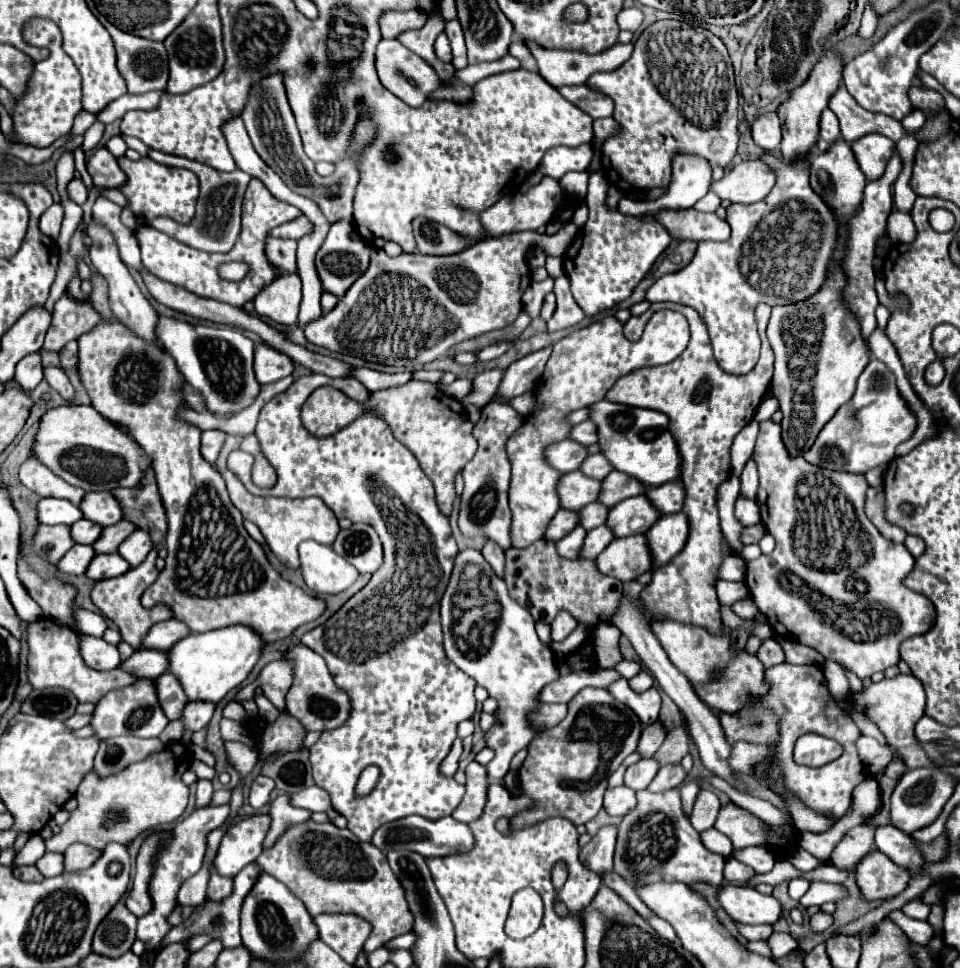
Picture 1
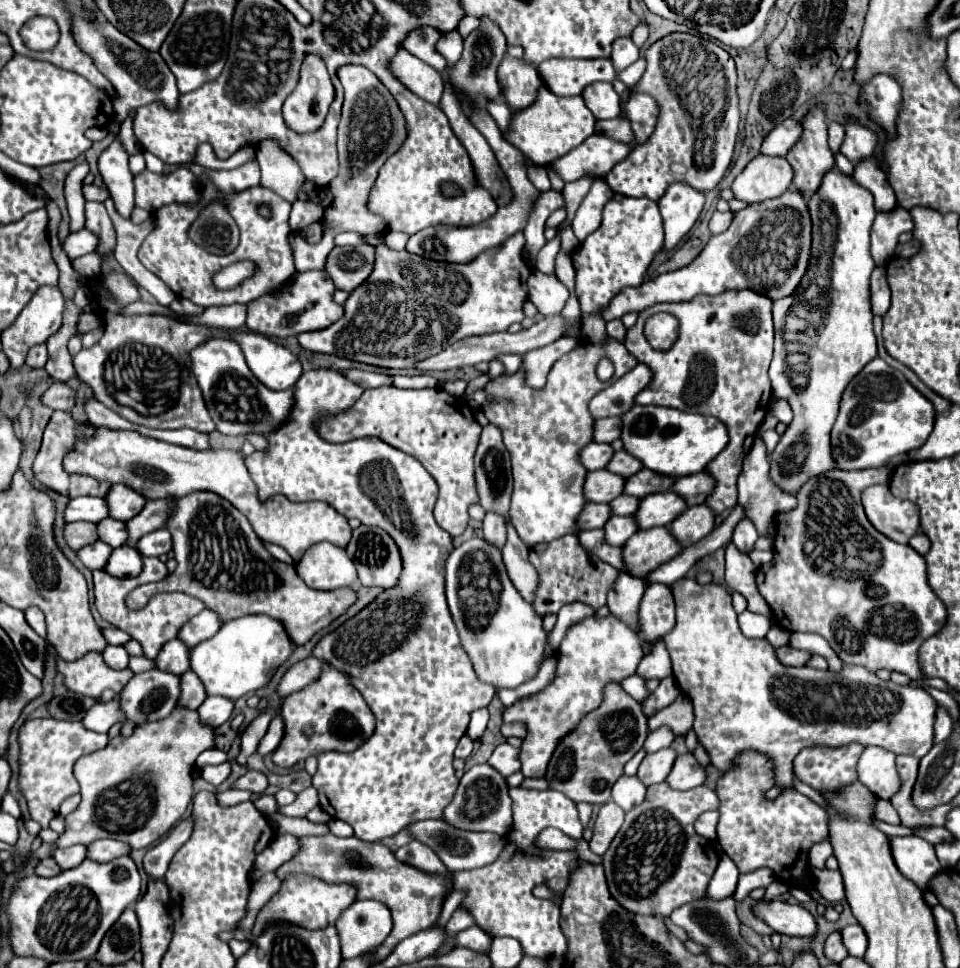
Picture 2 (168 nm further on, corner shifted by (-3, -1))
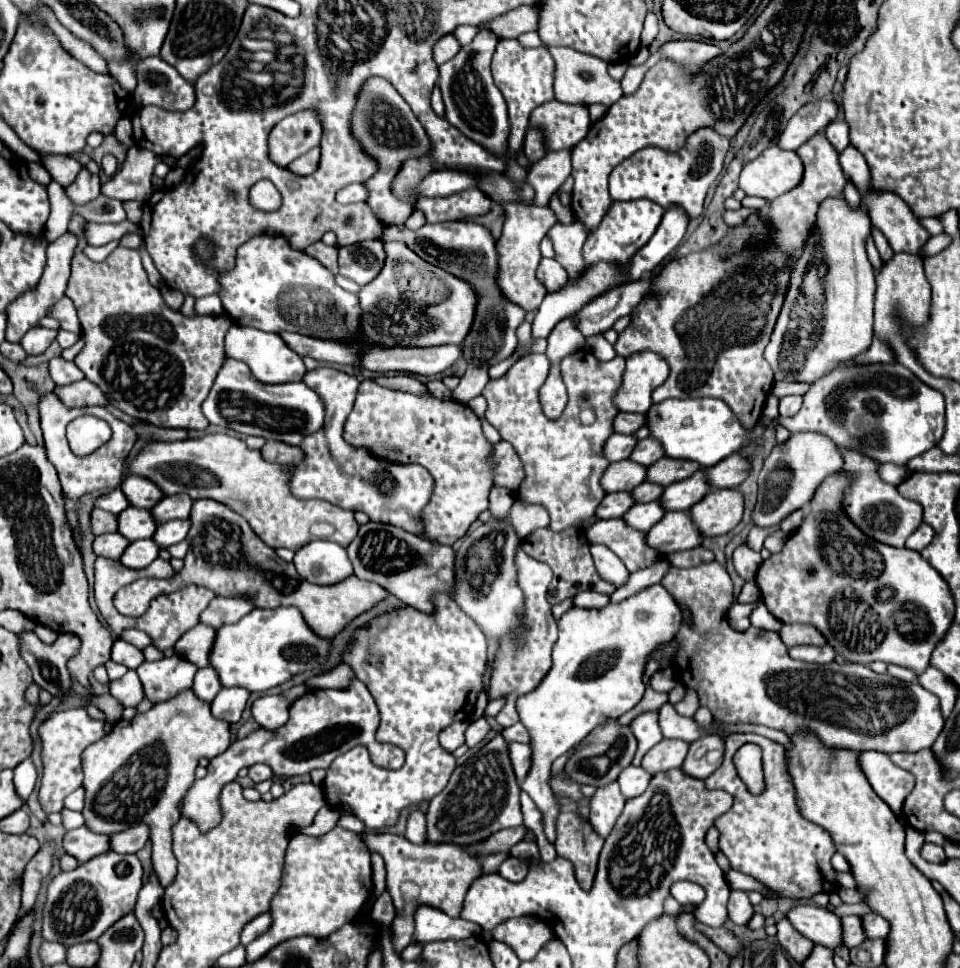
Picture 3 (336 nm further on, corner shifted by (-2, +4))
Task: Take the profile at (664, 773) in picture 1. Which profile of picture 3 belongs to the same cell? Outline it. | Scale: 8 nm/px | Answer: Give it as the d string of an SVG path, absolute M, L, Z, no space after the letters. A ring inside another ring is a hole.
M713 734L691 742L681 770L687 776L705 780L713 770L717 770L721 766L723 748L725 748L725 742Z

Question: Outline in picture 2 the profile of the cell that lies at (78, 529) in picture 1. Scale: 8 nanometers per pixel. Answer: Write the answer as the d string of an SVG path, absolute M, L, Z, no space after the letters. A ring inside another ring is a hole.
M104 519L98 523L98 535L104 543L112 545L112 547L122 547L128 541L128 533L126 533L126 523L124 521L116 521L116 519Z

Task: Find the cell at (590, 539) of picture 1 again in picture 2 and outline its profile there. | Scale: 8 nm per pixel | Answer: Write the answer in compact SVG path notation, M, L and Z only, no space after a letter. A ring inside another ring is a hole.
M614 515L614 517L606 523L604 531L606 531L606 541L608 541L610 545L624 545L624 543L638 531L638 527L636 527L634 515L628 515L628 517L618 517L618 515Z

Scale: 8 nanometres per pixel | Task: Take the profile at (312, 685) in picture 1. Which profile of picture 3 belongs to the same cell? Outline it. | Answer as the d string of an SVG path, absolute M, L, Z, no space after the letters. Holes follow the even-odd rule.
M351 678L349 686L343 690L333 690L333 688L321 688L313 690L311 694L301 696L295 700L289 708L289 722L275 730L257 730L249 734L243 740L231 742L231 746L215 756L209 766L207 766L207 776L201 780L195 780L195 784L189 788L185 796L185 804L181 814L195 820L203 832L211 830L213 826L219 824L221 810L219 810L219 790L237 778L237 772L245 766L253 764L267 764L273 768L275 774L281 776L299 776L307 774L313 768L327 768L333 758L349 752L355 746L371 746L375 744L375 730L379 726L379 710L369 694L367 686Z

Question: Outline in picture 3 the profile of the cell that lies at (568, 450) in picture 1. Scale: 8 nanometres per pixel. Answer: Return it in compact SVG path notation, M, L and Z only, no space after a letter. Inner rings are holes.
M611 434L603 446L603 456L609 460L609 462L619 462L619 460L625 460L633 446L635 446L635 436L623 436L623 434Z

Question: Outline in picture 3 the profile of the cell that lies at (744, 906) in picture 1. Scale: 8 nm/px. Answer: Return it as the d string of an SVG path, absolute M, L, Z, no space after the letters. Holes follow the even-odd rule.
M797 904L787 912L787 920L801 932L805 938L813 940L815 944L835 948L841 942L839 918L829 912L827 908L815 908L807 904Z

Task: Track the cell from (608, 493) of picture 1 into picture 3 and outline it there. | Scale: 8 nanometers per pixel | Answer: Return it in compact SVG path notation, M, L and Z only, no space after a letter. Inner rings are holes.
M661 458L647 468L645 480L659 486L669 486L673 482L685 480L687 476L693 476L697 470L699 466L695 466L695 462L671 462L671 458Z

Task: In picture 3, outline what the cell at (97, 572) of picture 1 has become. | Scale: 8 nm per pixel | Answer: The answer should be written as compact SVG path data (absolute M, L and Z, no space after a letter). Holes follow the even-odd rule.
M139 540L139 542L131 542L119 560L123 566L139 570L149 566L157 558L157 554L159 554L159 546L153 540Z

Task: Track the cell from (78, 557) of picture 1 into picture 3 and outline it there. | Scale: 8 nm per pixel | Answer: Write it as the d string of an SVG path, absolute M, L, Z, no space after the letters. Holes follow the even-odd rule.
M119 532L103 534L93 540L93 552L97 556L105 556L105 558L113 558L113 560L117 560L123 554L125 546L129 546L129 542Z

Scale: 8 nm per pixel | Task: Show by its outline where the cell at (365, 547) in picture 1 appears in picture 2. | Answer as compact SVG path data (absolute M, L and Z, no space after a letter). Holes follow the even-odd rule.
M366 525L354 529L346 555L356 565L364 587L396 587L402 573L402 559L394 539L384 529Z

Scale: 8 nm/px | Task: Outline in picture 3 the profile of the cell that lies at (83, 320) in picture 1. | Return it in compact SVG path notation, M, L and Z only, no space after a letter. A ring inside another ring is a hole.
M61 356L57 358L51 358L49 360L49 372L51 372L51 378L55 384L71 384L71 382L77 382L77 380L83 380L83 372L73 364L73 362L67 362L63 360Z

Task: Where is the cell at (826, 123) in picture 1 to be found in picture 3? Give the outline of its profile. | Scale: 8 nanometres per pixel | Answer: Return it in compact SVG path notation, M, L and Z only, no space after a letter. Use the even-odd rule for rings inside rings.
M835 120L829 124L831 126L825 128L825 134L827 134L829 142L835 146L835 150L843 152L849 146L849 126L845 120Z

